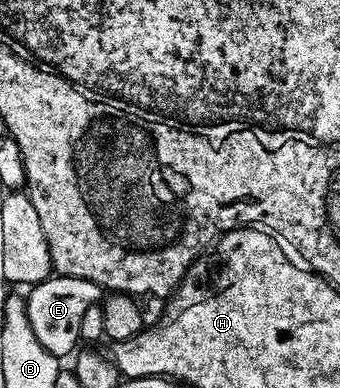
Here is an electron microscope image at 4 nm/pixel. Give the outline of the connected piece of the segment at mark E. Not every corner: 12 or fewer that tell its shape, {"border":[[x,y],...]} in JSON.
{"border":[[55,275],[26,292],[33,333],[49,353],[70,356],[85,309],[101,289]]}

